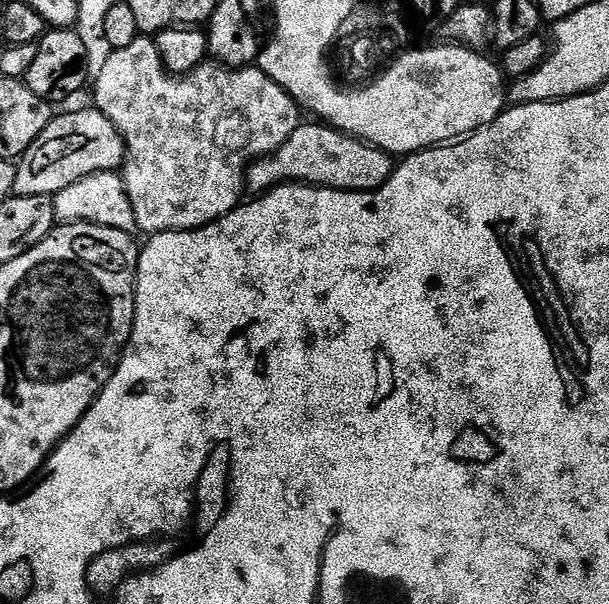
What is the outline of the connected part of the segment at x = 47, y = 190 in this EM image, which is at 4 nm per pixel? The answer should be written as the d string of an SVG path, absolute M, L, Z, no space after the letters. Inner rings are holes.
M94 106L81 112L53 115L52 121L38 134L35 142L25 150L16 164L14 193L18 196L51 196L74 186L82 178L95 172L114 172L123 165L126 149L122 134Z

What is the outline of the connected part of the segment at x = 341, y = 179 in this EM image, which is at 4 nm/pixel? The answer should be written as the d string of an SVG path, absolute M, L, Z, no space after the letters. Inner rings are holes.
M304 122L298 130L294 130L294 134L290 134L290 138L286 138L277 152L261 156L249 164L246 184L256 194L293 182L317 188L337 188L343 192L375 192L389 180L393 171L393 157L382 149L373 148L371 144L357 140L355 136L347 136L323 122Z

